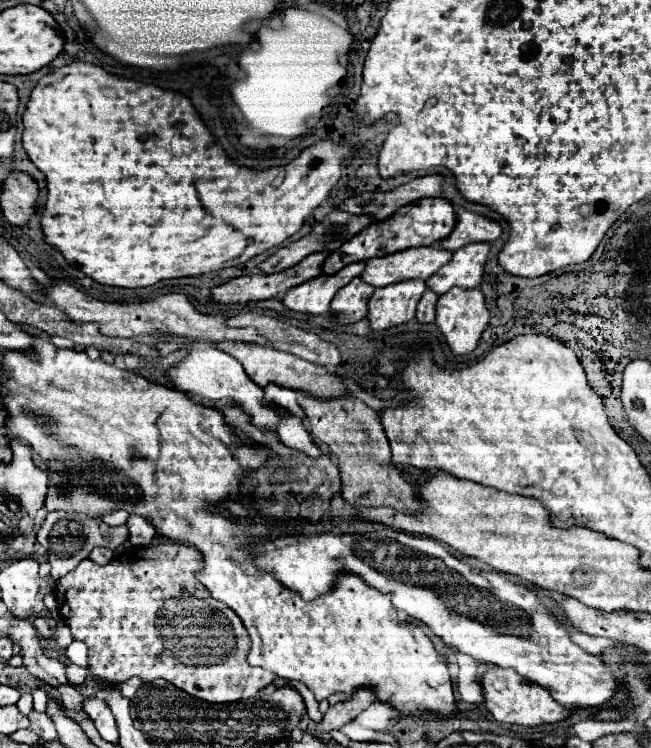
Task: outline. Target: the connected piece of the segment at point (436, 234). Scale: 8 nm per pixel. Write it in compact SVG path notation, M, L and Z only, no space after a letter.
M437 197L437 199L421 199L415 203L409 203L405 207L401 207L399 211L395 211L389 219L385 221L377 221L371 223L365 231L357 233L353 239L349 239L349 243L343 243L337 251L333 251L329 255L329 259L325 261L323 273L333 275L335 271L343 269L345 265L353 263L353 261L367 261L373 257L385 257L389 253L397 253L409 247L421 247L421 245L437 245L441 239L449 237L453 227L455 227L455 209L451 205L451 201Z

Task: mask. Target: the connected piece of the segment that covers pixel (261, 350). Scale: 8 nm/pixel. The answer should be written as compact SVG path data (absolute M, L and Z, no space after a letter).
M213 343L213 345L217 349L233 355L243 365L247 375L261 387L265 387L269 381L273 381L273 383L289 387L289 389L307 391L307 393L311 393L315 397L339 397L339 395L343 395L347 391L347 387L341 383L341 379L337 375L329 373L323 365L309 363L309 361L297 357L297 355L283 353L283 351L277 351L273 347L265 347L265 345L253 347L253 343Z

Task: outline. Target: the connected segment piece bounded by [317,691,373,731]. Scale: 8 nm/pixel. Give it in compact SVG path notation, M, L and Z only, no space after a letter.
M357 691L357 695L347 697L345 701L339 701L329 707L321 723L317 725L319 731L333 731L341 725L355 719L361 711L365 711L373 703L373 691Z

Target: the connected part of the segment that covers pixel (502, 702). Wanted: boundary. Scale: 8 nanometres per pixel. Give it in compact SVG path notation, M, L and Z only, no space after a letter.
M497 665L489 667L487 673L481 677L481 687L483 687L483 705L497 721L515 723L523 727L537 727L541 723L557 723L569 715L569 711L563 705L559 705L549 695L549 691L517 675L517 671L513 669L501 669Z

